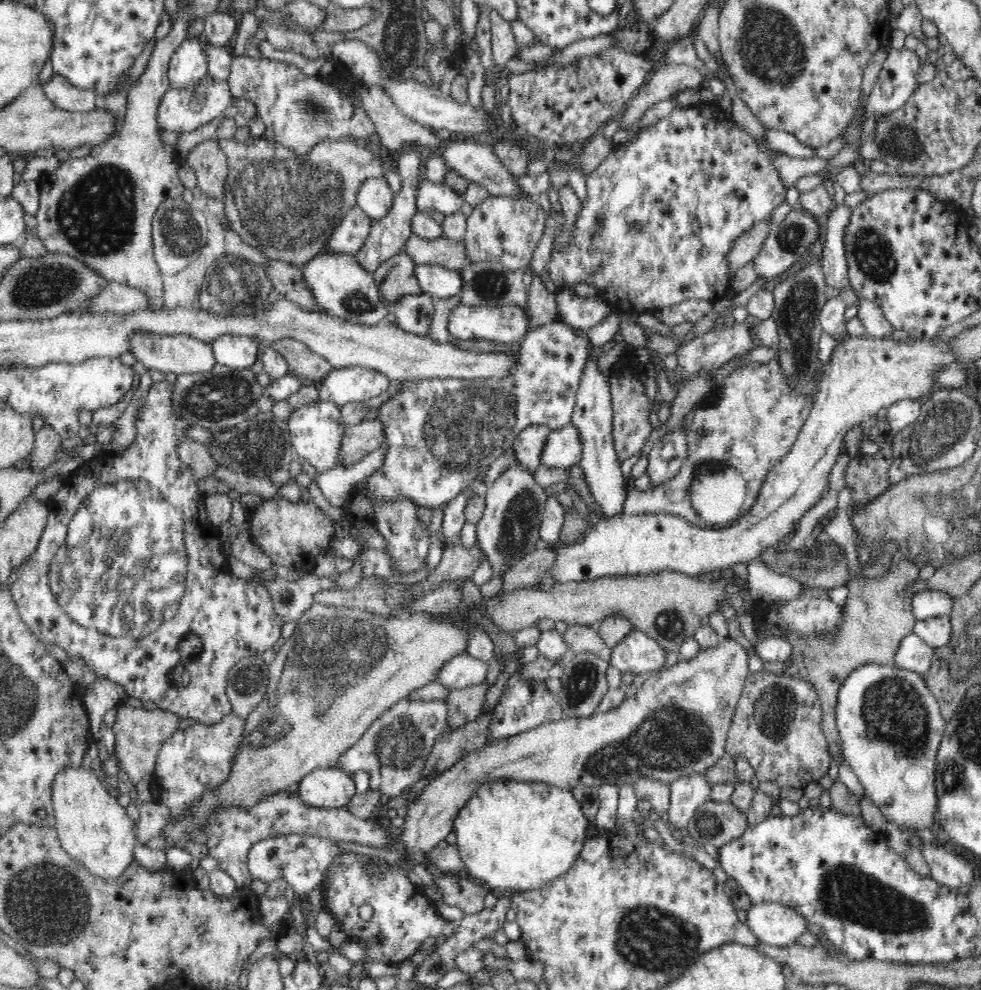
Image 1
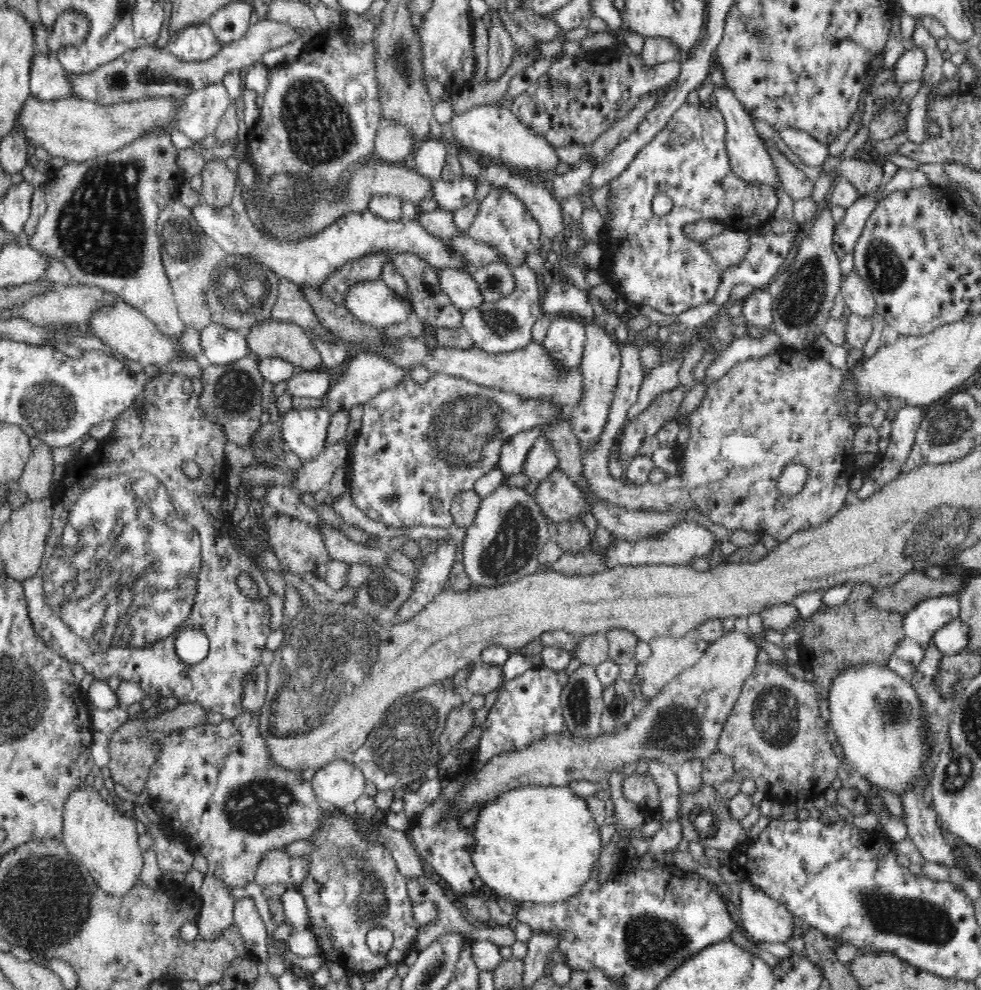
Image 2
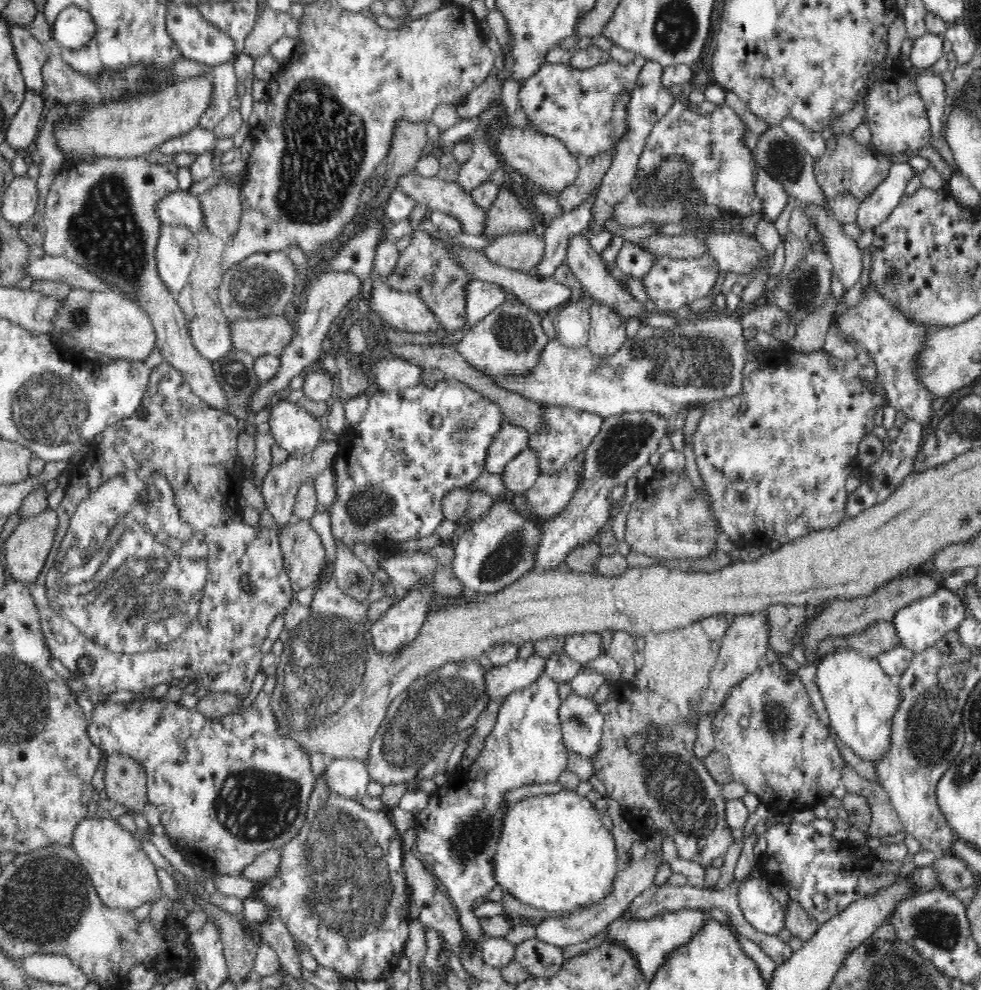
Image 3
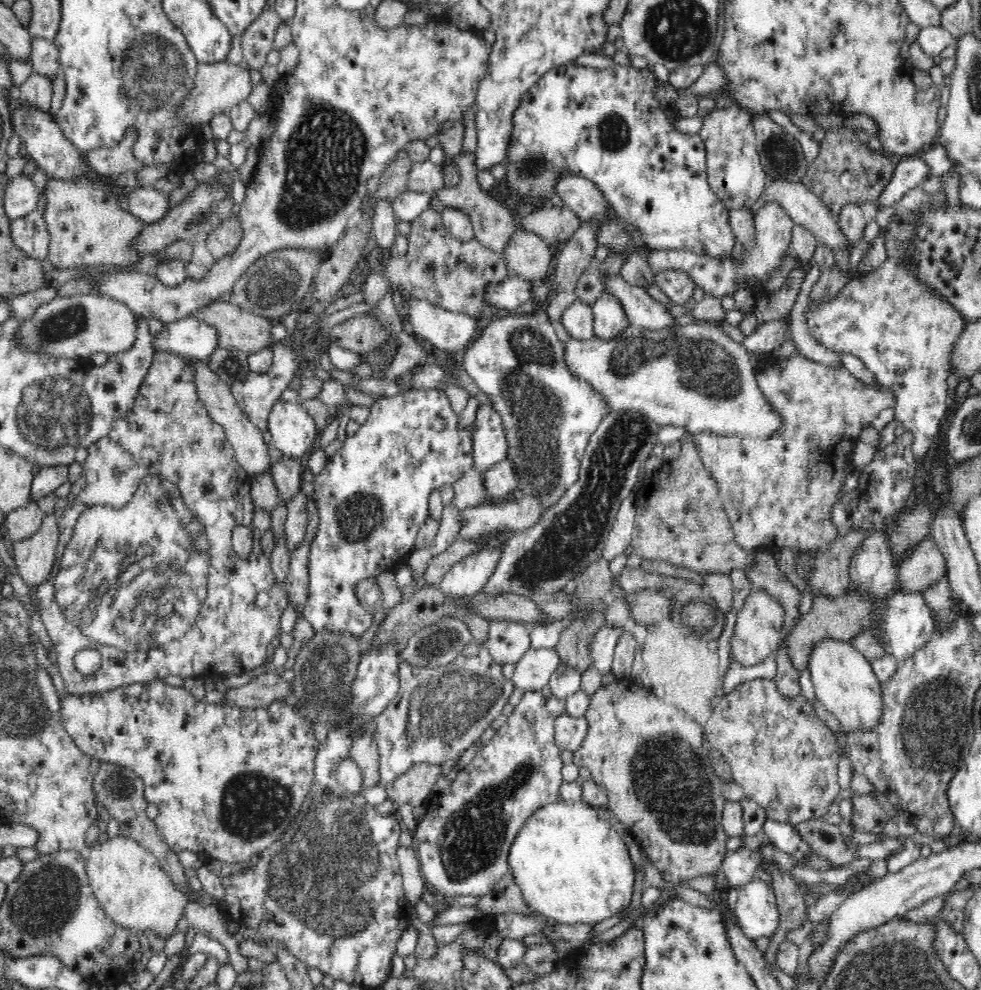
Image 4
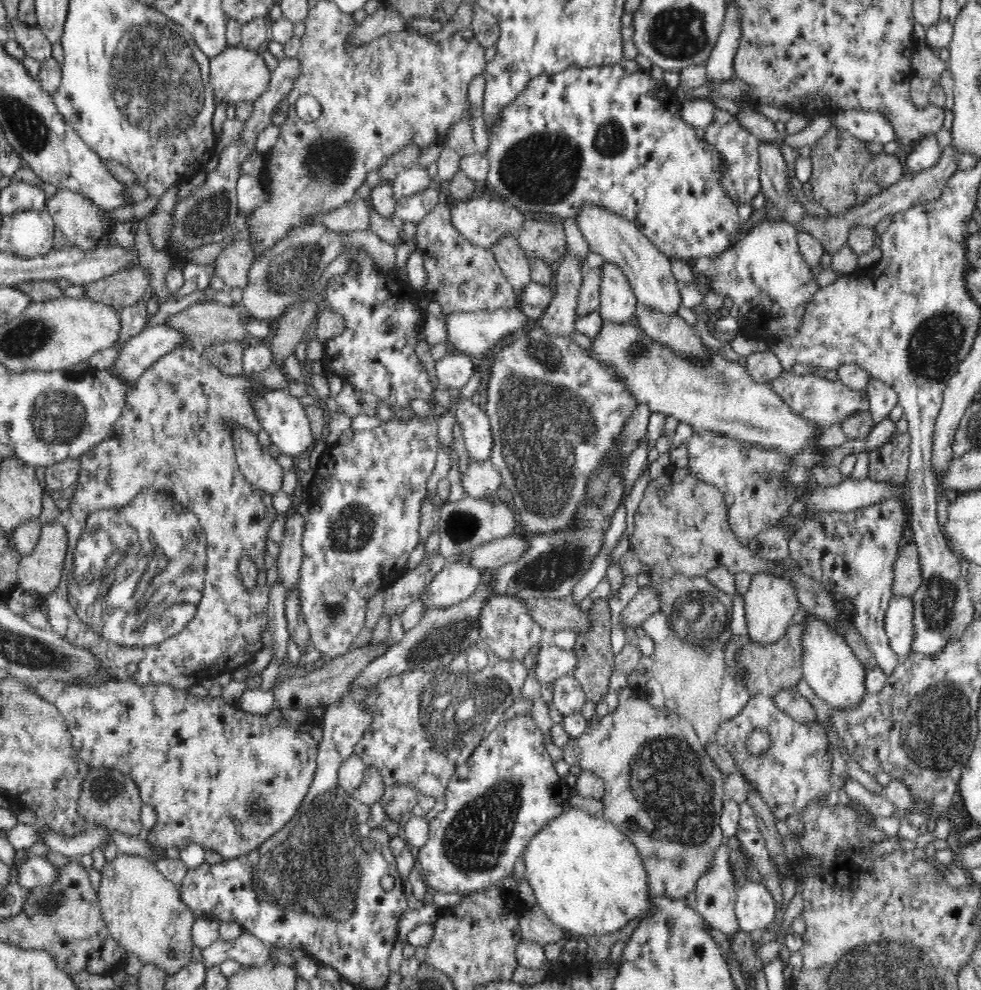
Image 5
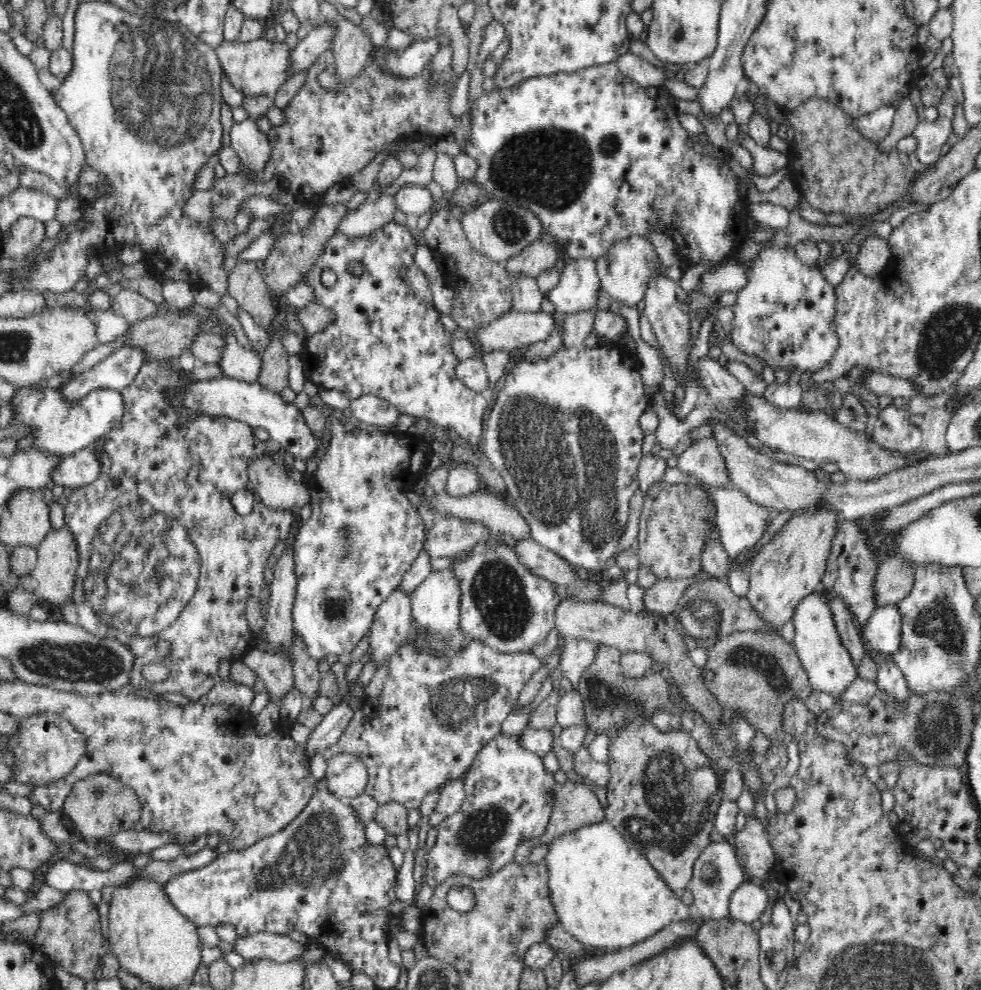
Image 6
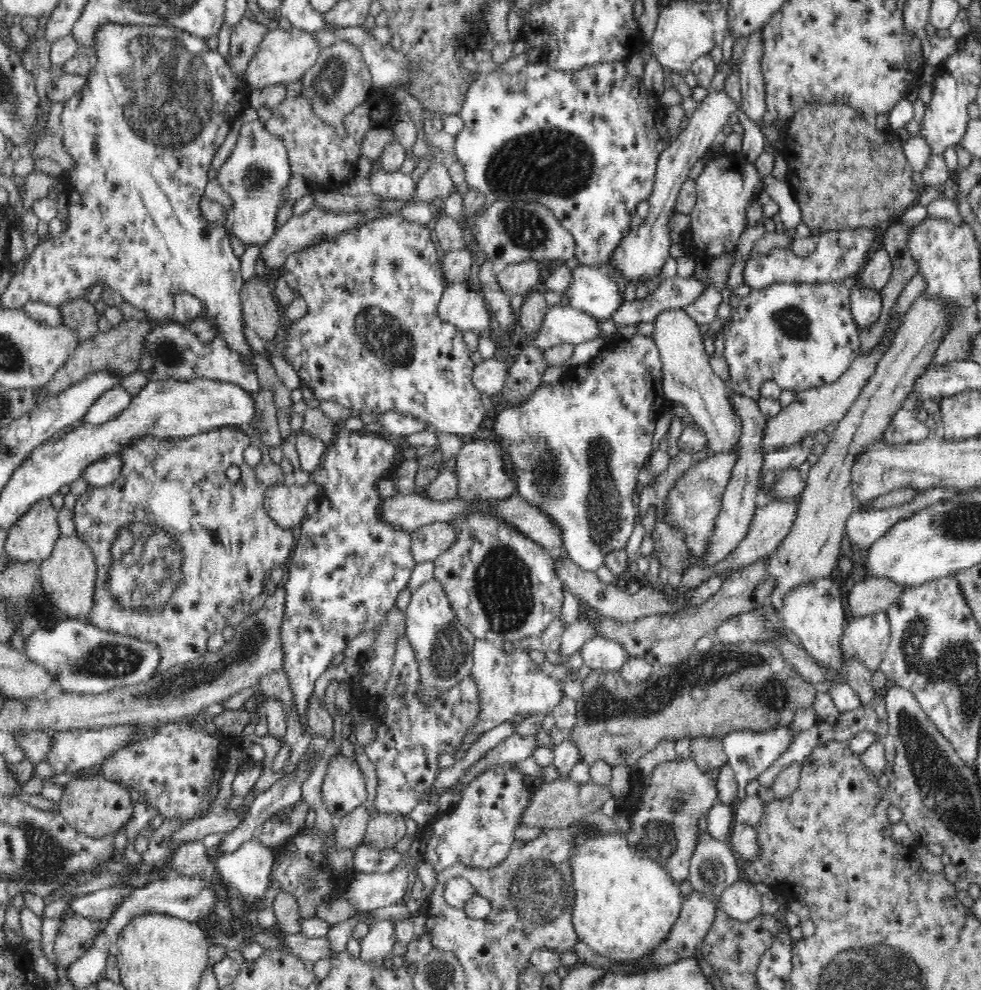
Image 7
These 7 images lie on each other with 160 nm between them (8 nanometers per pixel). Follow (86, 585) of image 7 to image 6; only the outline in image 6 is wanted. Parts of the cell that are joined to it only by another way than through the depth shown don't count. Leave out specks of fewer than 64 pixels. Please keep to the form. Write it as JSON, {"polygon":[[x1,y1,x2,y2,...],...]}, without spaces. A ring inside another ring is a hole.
{"polygon":[[68,527,52,529,41,539,37,548,37,562,28,574,19,579,20,586,30,591,38,599,46,600,55,605,68,604,74,592,74,580,78,568,78,551,72,533]]}

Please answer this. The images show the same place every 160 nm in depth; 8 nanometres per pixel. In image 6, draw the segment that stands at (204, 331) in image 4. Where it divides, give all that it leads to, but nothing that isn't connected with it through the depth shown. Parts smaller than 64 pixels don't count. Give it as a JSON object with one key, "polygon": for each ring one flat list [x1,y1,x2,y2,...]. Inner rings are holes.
{"polygon":[[124,344,88,372,68,382,61,390,69,398,70,406,74,406,78,400,84,399,90,391,98,388,122,392,132,385,146,362,146,351,142,347]]}

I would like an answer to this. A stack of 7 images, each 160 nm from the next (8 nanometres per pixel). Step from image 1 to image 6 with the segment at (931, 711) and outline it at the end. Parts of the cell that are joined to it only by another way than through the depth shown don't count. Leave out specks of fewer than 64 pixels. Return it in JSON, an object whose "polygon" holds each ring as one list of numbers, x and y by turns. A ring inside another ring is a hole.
{"polygon":[[821,587,805,596,796,606,795,614,791,618,795,628,792,644,808,675,810,686,838,698,854,684,859,674,851,655,841,642,838,629,832,619,832,611,826,601,828,597,824,593,828,593,828,591]]}

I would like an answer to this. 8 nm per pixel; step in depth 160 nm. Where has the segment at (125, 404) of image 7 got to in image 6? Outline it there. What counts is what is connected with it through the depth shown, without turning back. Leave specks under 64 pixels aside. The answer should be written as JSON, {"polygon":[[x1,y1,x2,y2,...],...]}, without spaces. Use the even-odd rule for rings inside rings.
{"polygon":[[30,384,18,390,12,402,18,406,16,420,22,420,30,428,34,428,34,436,38,436,36,453,48,453,48,456,64,458,78,450,94,449,96,440,113,430,124,415,125,403,120,391,98,388,90,391,84,399,78,400,74,406,70,406,69,398,65,396,65,400,62,400,58,390,44,388,40,392,32,392,28,386]]}

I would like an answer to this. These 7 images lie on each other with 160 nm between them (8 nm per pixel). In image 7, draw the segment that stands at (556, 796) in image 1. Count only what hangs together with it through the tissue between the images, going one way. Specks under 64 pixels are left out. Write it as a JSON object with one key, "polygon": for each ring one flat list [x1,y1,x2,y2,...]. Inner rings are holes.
{"polygon":[[626,834,592,835,578,842,568,858,576,892,572,923,581,943,620,964,641,958,664,942,685,897,663,867,629,846]]}

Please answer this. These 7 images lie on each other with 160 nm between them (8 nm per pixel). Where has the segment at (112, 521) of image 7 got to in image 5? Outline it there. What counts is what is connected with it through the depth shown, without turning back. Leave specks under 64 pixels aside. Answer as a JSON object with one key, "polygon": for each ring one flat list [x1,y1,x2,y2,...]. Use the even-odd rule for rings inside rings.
{"polygon":[[184,346,171,350,153,363,134,383,128,386,128,398,123,414,107,438,86,451,80,459,80,474,74,496,70,499,70,508,60,512,56,522,59,522,68,533,68,552,64,557,61,583,52,594,40,598,40,605,49,621,49,626,61,634,74,646,84,648,95,658,97,673,78,675,69,680,69,687,76,688,86,685,96,685,106,681,134,681,140,685,147,683,167,683,177,689,188,690,190,686,199,684,203,679,215,678,224,672,244,670,256,662,256,654,264,650,264,634,270,633,267,608,269,605,270,587,266,584,266,540,272,522,276,520,276,512,272,498,251,486,241,473,233,447,233,438,224,427,224,417,231,417,238,424,243,424,258,435,261,428,260,420,256,420,254,410,250,406,250,396,254,390,262,390,262,386,242,380,244,376,226,376,218,368,206,361,200,349],[143,488,153,488,159,494,172,496,178,504,192,510,202,526,207,542,207,561,202,598,198,608,186,623,186,626,176,636,171,636,158,645,146,648,110,645,104,638,88,625,84,624,74,609,68,603,68,579,74,568,74,548,83,534,90,514,105,509,124,508,128,506],[247,557,257,569,257,578,252,590,246,590,239,571,240,560]]}

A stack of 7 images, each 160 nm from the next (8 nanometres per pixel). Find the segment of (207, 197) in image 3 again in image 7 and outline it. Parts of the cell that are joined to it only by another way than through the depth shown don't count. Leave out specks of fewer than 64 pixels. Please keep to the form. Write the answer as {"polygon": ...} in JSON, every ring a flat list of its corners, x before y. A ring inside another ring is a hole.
{"polygon":[[255,276,246,284,243,283,240,292,242,299,242,318,264,342,275,341,280,328,280,312,278,303,274,301,272,290,264,279]]}

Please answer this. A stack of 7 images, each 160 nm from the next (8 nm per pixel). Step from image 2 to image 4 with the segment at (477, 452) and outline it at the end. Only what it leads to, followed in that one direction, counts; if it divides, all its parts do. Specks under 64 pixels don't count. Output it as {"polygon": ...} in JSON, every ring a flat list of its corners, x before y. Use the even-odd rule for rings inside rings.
{"polygon":[[412,389,412,392,402,392,397,396,382,397,382,400,374,402,370,408,370,416,365,424,360,426,360,429,346,438,344,447,336,451,332,457,327,459,325,467,319,474,314,476,313,485,316,493,317,512,319,515,319,527,315,534,314,541,311,542,311,554,308,563,309,572,309,593,304,604,303,617,310,622,314,630,329,630,340,632,351,632,353,635,361,635,366,632,372,624,372,617,369,612,363,608,358,595,356,595,356,584,360,580,375,579,378,574,393,570,404,561,404,558,414,549,415,540,418,534,418,529,421,524,430,516,429,515,429,497,434,490,440,490,444,485,452,485,453,482,464,476,468,470,473,468,473,458,475,450,475,433,470,436,470,430,466,432,458,432,456,430,456,422,458,418,452,414,452,408,448,404,448,398,443,390,440,389],[440,417,444,420,444,430,436,432,433,426,433,418]]}

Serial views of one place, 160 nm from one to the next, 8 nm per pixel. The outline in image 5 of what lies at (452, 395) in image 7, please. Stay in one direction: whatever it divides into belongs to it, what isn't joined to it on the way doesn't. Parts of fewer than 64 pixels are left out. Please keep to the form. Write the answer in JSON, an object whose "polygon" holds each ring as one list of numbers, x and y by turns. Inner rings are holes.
{"polygon":[[348,245,347,250,351,259,360,266,360,277,349,278,347,274,334,275,328,280,327,287,322,293,322,303,340,314,346,325,342,334,323,342,324,373,326,376,338,376,343,385,350,385,354,389,374,394,380,402,383,401,390,407,407,408,410,407,412,400,424,400,428,403,429,399,433,399,434,386,428,376,428,368,416,355,416,342,424,341,422,326,424,326,426,310,420,305,422,298,415,294,413,283,400,279,392,272,382,273,366,251,352,245],[462,398,456,404,455,421,460,425,466,450,474,461,488,461,494,444,490,420,482,405,473,404,471,398]]}

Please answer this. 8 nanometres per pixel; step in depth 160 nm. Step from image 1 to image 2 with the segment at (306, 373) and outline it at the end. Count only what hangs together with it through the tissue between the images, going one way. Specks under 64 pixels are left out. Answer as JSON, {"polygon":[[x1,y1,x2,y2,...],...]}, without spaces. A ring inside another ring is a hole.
{"polygon":[[266,320,254,324,250,327,251,333,246,335,249,350,253,357,260,360,271,357,280,358,293,364,297,371,308,372,321,369,322,358,318,349,309,340,308,335,304,333,304,329,294,323,287,321]]}

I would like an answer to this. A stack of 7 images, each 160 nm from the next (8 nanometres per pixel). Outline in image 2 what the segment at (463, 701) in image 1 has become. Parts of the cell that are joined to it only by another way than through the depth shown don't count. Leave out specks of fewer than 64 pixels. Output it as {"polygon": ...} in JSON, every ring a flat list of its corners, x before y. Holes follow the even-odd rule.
{"polygon":[[465,702,448,712,444,730,439,736,441,756,448,754,452,746,456,746,472,730,474,714,469,703]]}

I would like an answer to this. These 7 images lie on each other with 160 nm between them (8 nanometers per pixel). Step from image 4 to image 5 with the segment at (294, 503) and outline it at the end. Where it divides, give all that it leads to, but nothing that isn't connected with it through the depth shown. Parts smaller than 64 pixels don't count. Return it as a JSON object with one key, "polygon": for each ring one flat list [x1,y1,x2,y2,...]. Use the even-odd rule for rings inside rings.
{"polygon":[[299,513,287,514,284,538,279,543,280,553,277,559,279,580,289,590,294,583,298,585,299,570,301,567,303,550,302,539,305,527,305,518]]}

